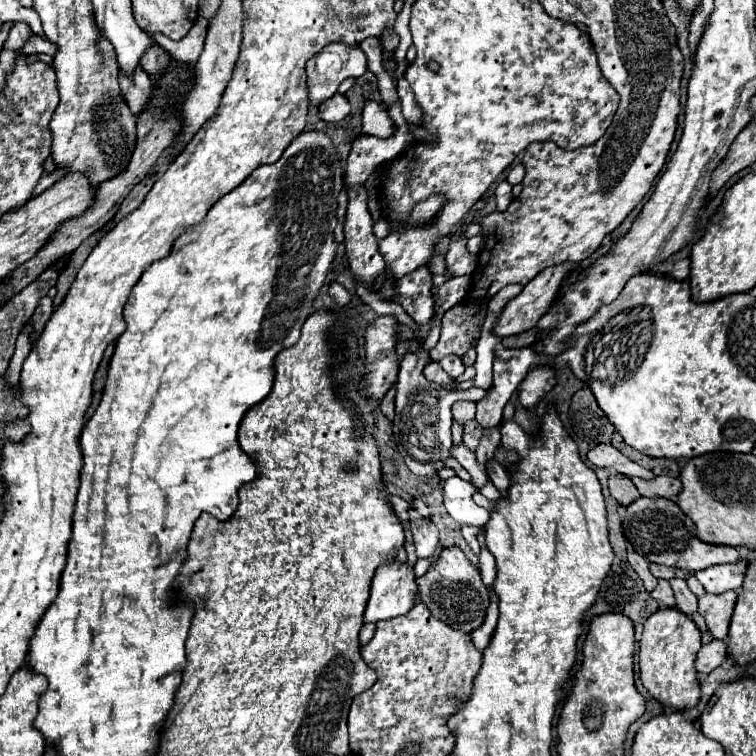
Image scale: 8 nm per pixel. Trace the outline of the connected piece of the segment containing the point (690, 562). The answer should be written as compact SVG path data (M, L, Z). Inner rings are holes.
M639 497L635 503L631 503L625 511L623 529L633 549L643 557L647 557L651 563L679 567L685 571L701 571L711 565L739 561L739 551L735 547L703 543L697 537L693 521L677 507L675 501L663 497L655 497L655 499Z

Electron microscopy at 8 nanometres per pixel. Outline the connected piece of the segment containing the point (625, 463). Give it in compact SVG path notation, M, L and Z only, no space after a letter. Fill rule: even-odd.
M599 443L593 449L589 449L587 459L597 465L597 467L611 467L617 473L623 473L627 477L643 477L643 479L651 479L653 473L643 469L641 465L637 465L635 461L627 459L621 455L621 451L617 451L611 443Z

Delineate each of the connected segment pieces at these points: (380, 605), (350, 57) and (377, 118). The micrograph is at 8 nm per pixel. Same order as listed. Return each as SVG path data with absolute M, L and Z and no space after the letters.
M393 561L387 567L379 567L365 609L365 623L379 623L381 619L403 615L413 607L415 591L415 575L407 563Z
M329 43L311 61L307 61L307 91L309 101L319 105L337 93L337 87L347 77L361 77L367 71L367 57L359 47L345 47L341 43Z
M369 99L365 103L361 131L375 135L375 137L383 137L383 139L393 135L393 121L391 121L389 113L383 111L375 99Z

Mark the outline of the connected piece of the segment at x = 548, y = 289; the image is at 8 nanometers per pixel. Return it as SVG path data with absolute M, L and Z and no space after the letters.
M575 263L547 267L547 271L541 271L535 279L531 279L531 283L527 283L523 291L503 307L491 329L493 335L509 337L535 327L539 317L549 311L557 289L571 269L575 269Z

